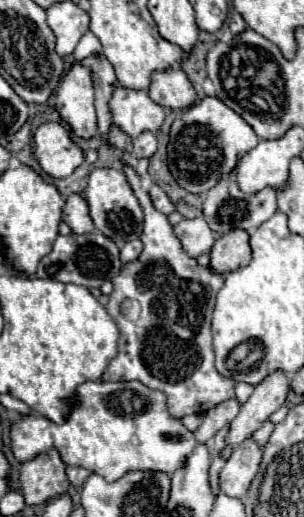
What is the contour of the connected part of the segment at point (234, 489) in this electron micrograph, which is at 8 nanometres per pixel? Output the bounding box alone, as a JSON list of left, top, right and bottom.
[220,438,262,498]

